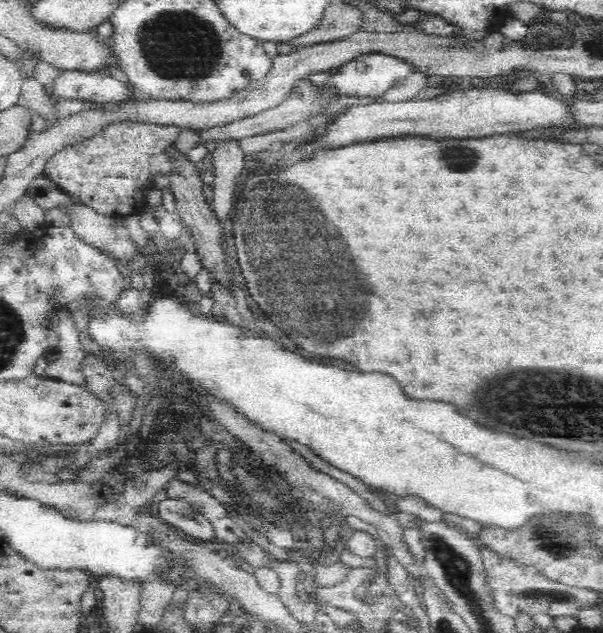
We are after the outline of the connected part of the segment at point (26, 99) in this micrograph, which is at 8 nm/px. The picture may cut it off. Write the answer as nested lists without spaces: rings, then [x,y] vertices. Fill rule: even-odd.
[[[30,72],[22,73],[22,84],[20,84],[20,101],[28,107],[32,113],[42,116],[48,126],[61,121],[64,116],[59,114],[57,102],[59,101],[54,95],[46,93],[45,86],[38,83]]]

